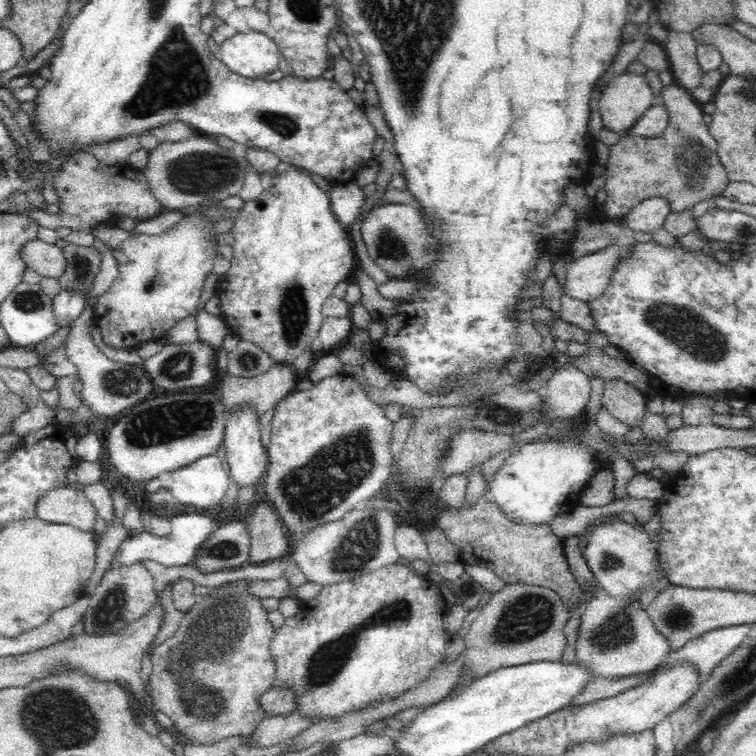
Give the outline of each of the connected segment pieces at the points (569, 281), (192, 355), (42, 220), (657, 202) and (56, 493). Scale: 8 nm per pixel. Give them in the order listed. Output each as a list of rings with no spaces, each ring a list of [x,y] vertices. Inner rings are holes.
[[[610,244],[602,251],[585,254],[567,266],[564,282],[557,281],[557,288],[572,299],[586,301],[601,294],[606,287],[608,274],[620,245]]]
[[[201,338],[185,344],[164,344],[162,350],[145,360],[143,367],[152,377],[157,390],[186,390],[186,388],[209,386],[216,370],[217,350],[216,344]]]
[[[86,149],[79,150],[70,158],[62,176],[56,180],[55,189],[62,199],[60,207],[63,215],[61,217],[32,209],[25,209],[14,215],[20,219],[26,218],[37,226],[41,225],[48,229],[56,230],[59,227],[67,226],[71,230],[90,232],[92,226],[106,223],[107,220],[113,223],[119,217],[134,218],[138,215],[141,221],[146,221],[161,214],[164,210],[153,198],[143,176],[143,169],[136,169],[126,162],[113,166],[104,165]]]
[[[657,195],[640,202],[636,202],[627,213],[628,225],[635,231],[653,232],[661,227],[671,214],[674,206],[671,205],[670,195]]]
[[[69,487],[47,492],[39,502],[37,516],[46,522],[66,523],[88,531],[93,530],[97,518],[85,492]]]

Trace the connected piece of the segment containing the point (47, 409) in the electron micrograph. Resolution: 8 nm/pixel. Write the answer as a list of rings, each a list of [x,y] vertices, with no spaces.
[[[61,396],[54,406],[48,406],[44,402],[44,398],[39,397],[34,406],[26,409],[15,421],[10,433],[22,438],[26,432],[43,428],[48,422],[52,422],[56,418],[56,412],[61,408]]]

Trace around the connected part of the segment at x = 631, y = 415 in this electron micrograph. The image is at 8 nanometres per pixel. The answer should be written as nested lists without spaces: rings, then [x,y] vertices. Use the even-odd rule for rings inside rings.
[[[619,376],[604,378],[601,401],[608,412],[611,412],[618,420],[624,420],[633,427],[638,427],[642,414],[647,411],[643,392]]]

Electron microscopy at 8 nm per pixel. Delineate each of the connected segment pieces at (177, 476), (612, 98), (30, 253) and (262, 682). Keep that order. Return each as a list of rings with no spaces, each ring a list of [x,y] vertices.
[[[215,454],[202,456],[180,469],[172,470],[170,476],[172,476],[171,491],[175,496],[174,499],[182,504],[192,505],[198,510],[217,508],[225,497],[230,480],[227,469],[222,467],[222,459]]]
[[[625,69],[615,73],[602,90],[599,113],[604,125],[622,134],[657,102],[648,80]]]
[[[38,237],[20,242],[18,256],[22,259],[24,266],[35,270],[41,276],[59,277],[66,266],[62,249]]]
[[[234,580],[234,582],[226,582],[222,586],[215,588],[207,588],[206,594],[198,595],[195,598],[194,604],[182,614],[180,618],[178,630],[175,634],[161,643],[151,656],[153,671],[151,674],[150,684],[148,691],[149,697],[152,698],[153,710],[160,710],[168,715],[175,723],[175,726],[187,736],[191,737],[189,742],[200,742],[204,744],[214,744],[228,737],[248,737],[252,735],[258,728],[261,720],[266,718],[266,710],[262,706],[262,696],[275,684],[277,680],[278,661],[274,655],[274,638],[278,634],[278,630],[274,630],[274,626],[268,619],[268,610],[263,604],[261,594],[253,592],[253,584],[258,580]]]

